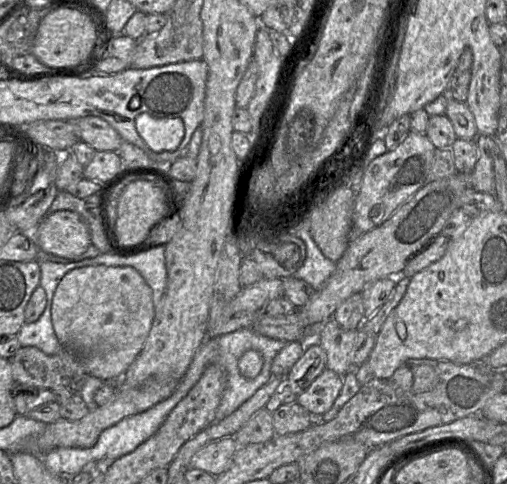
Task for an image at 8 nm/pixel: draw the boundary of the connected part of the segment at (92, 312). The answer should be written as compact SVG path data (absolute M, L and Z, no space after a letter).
M92 265L72 269L63 276L53 295L51 315L58 340L83 362L87 374L114 381L122 378L143 349L155 317L155 306L151 287L135 268Z

